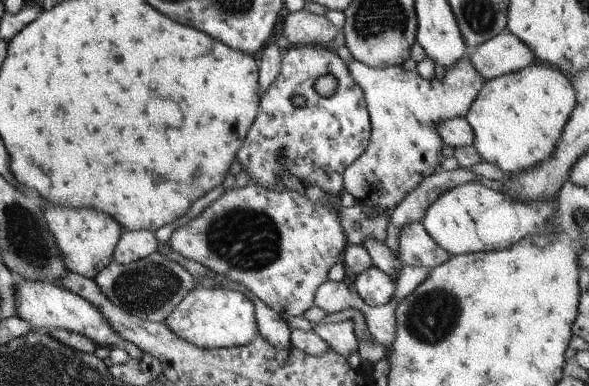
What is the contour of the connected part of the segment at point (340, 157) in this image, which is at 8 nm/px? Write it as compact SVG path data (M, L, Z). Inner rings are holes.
M289 46L282 51L280 71L275 81L267 87L265 93L261 93L258 101L257 116L247 131L241 147L235 155L237 163L241 165L241 171L247 173L248 184L257 183L269 191L281 191L279 171L285 169L293 177L296 177L303 185L317 185L324 193L329 195L341 195L343 193L341 173L365 151L369 142L370 122L365 106L365 97L361 87L353 81L351 73L343 61L325 46ZM321 75L333 75L337 81L335 93L329 97L321 97L313 91L313 83ZM293 97L303 97L303 105L295 107Z

